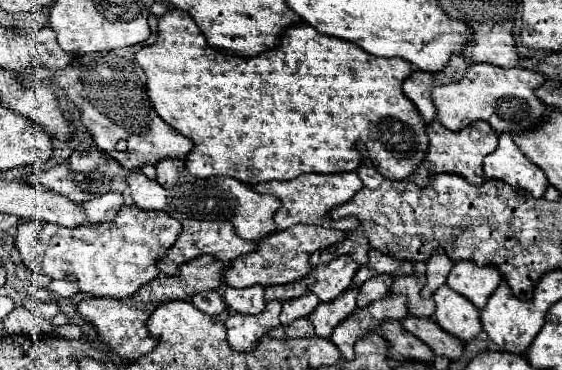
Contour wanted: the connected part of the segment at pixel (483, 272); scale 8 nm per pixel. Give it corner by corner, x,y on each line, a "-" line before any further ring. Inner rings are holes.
471,261
455,263
447,277
447,285
465,299
469,299
477,309
483,309
487,305
499,283
501,275
497,269
483,269
471,265

